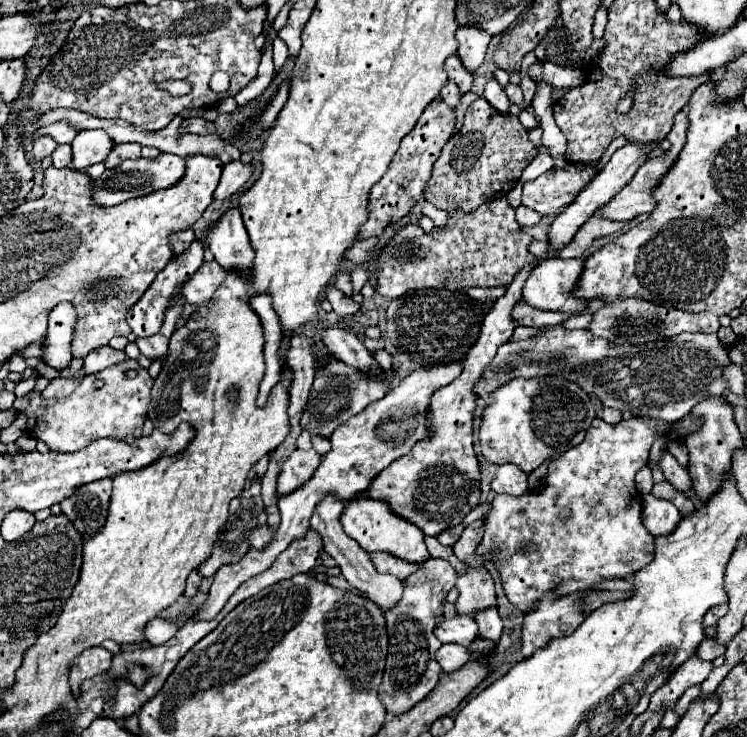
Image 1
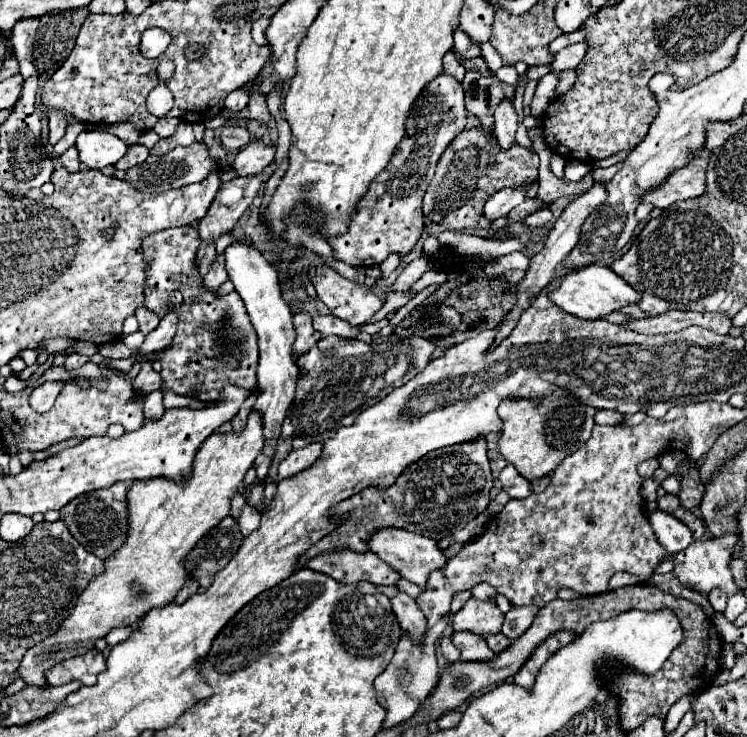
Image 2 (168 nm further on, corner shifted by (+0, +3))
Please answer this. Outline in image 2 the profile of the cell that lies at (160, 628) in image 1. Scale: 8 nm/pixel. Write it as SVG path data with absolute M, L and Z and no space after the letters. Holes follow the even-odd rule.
M113 628L113 630L105 636L105 640L107 640L109 646L115 646L115 644L119 644L119 642L125 642L125 640L131 636L131 632L133 632L133 628Z

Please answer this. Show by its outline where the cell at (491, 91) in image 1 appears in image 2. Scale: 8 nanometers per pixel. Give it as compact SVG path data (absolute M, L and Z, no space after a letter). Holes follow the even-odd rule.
M503 100L499 108L495 108L495 126L493 132L501 144L501 148L509 148L515 142L515 130L517 130L517 112L513 108L511 100Z

